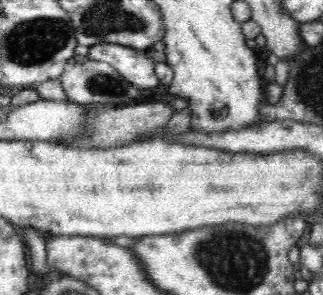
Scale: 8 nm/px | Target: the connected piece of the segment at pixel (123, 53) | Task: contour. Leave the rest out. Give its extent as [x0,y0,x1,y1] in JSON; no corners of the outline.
[86,43,159,89]

